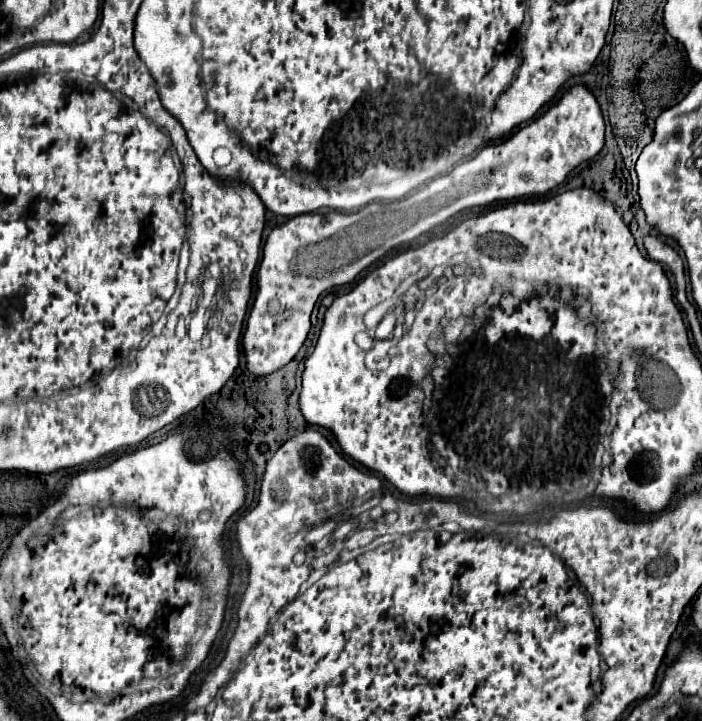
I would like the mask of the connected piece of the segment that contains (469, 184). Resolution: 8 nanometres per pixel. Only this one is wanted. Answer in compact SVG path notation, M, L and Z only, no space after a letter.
M577 85L577 87L571 87L557 101L555 107L550 107L551 102L552 100L541 109L541 115L537 113L533 118L537 118L535 121L531 119L531 123L521 127L517 133L514 133L514 128L507 137L485 143L473 155L459 161L461 165L457 165L453 171L449 169L447 173L441 173L431 181L425 181L419 189L403 197L407 199L373 201L368 203L367 207L359 207L355 211L343 212L329 209L329 213L325 215L321 213L297 215L297 217L291 217L285 225L275 227L269 233L263 247L263 259L257 271L257 295L247 319L247 331L243 335L247 369L255 375L267 375L287 365L297 355L303 341L307 339L307 333L311 329L309 317L317 299L323 293L330 291L331 287L351 283L363 269L367 269L371 263L375 263L391 249L411 244L421 235L447 223L463 209L485 207L496 201L523 199L529 195L547 193L559 183L563 183L569 171L575 169L579 163L593 159L603 147L603 133L605 133L605 123L603 123L603 115L597 99L585 87Z

